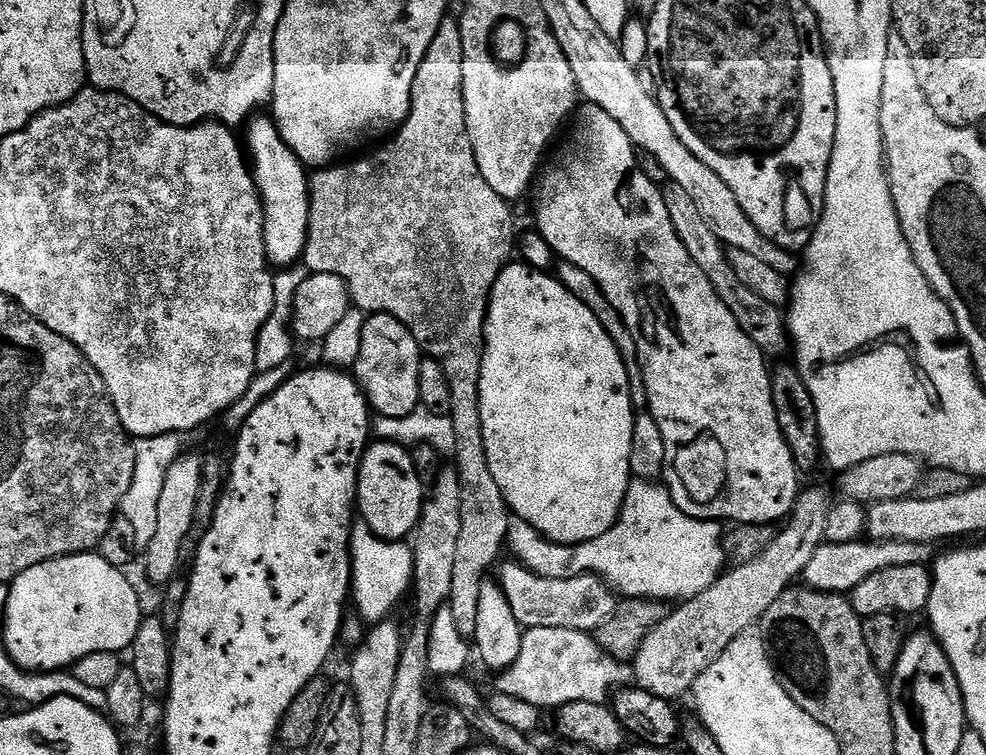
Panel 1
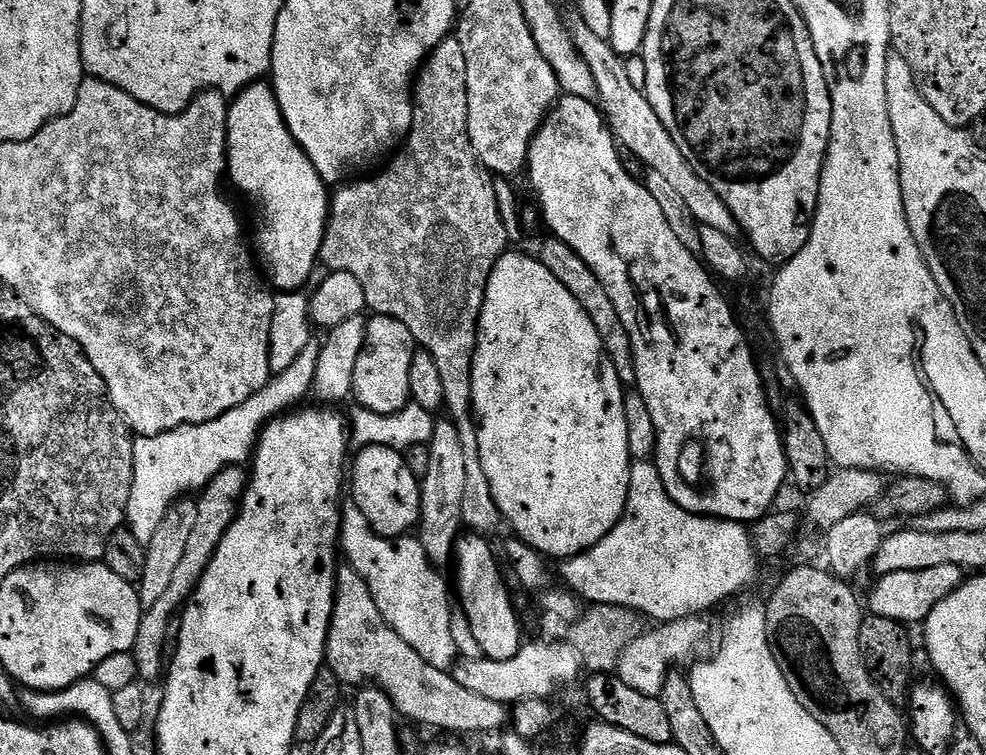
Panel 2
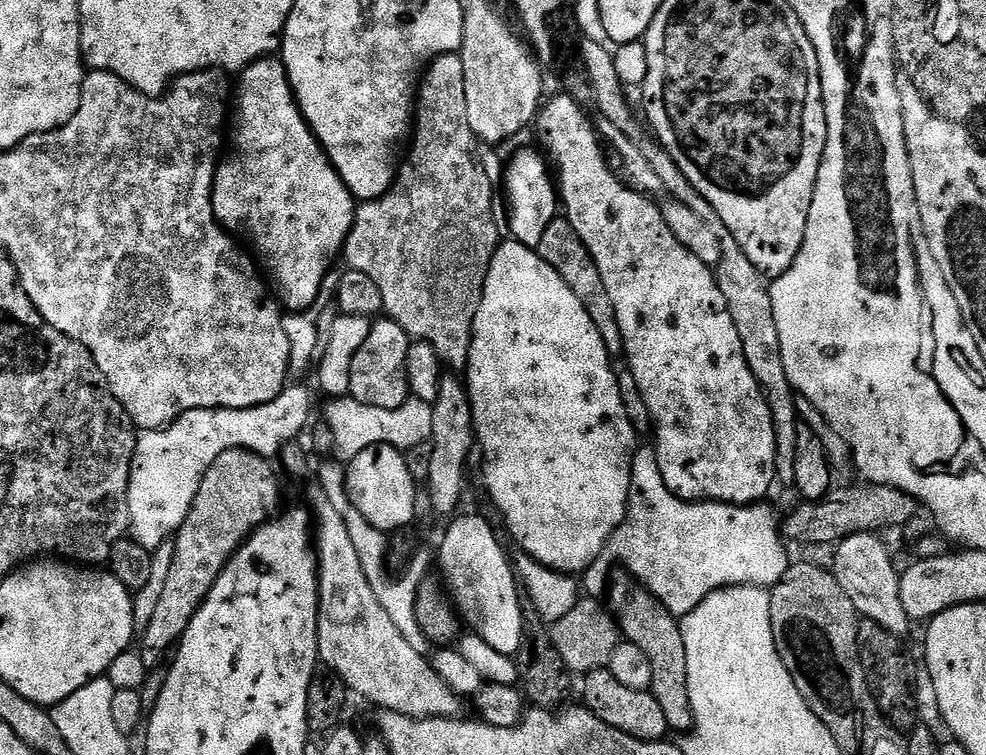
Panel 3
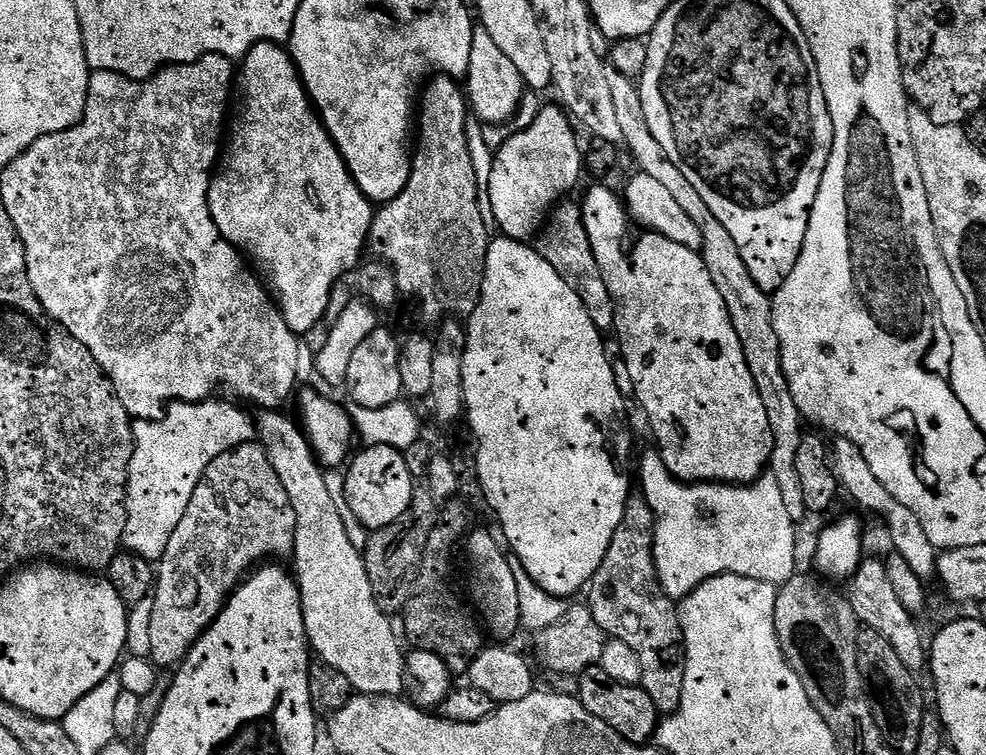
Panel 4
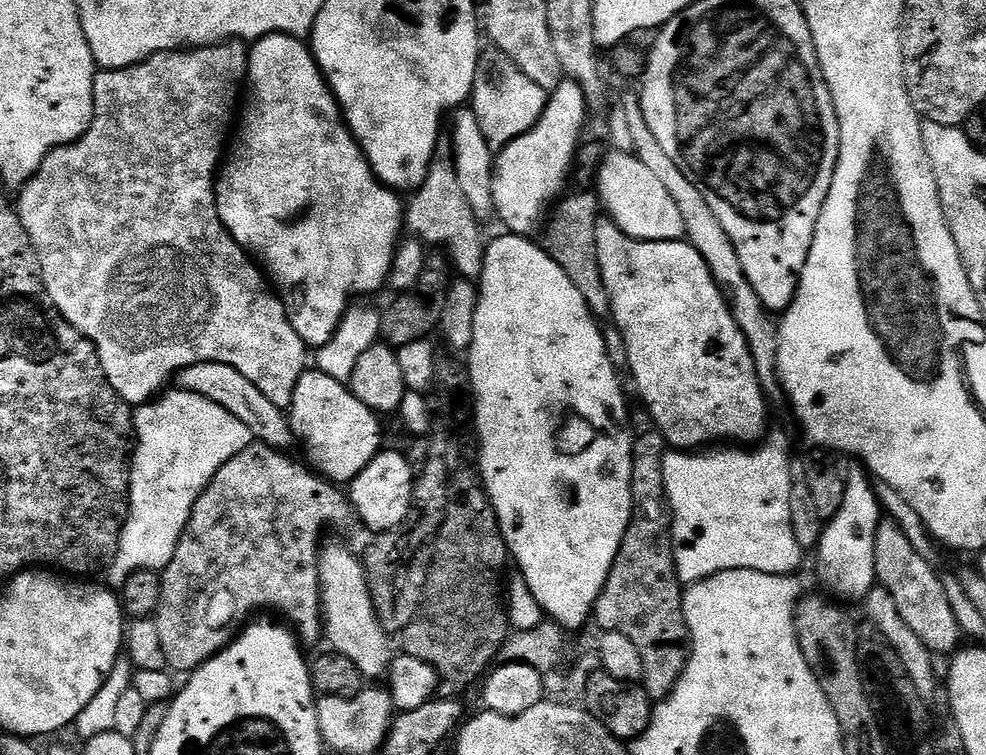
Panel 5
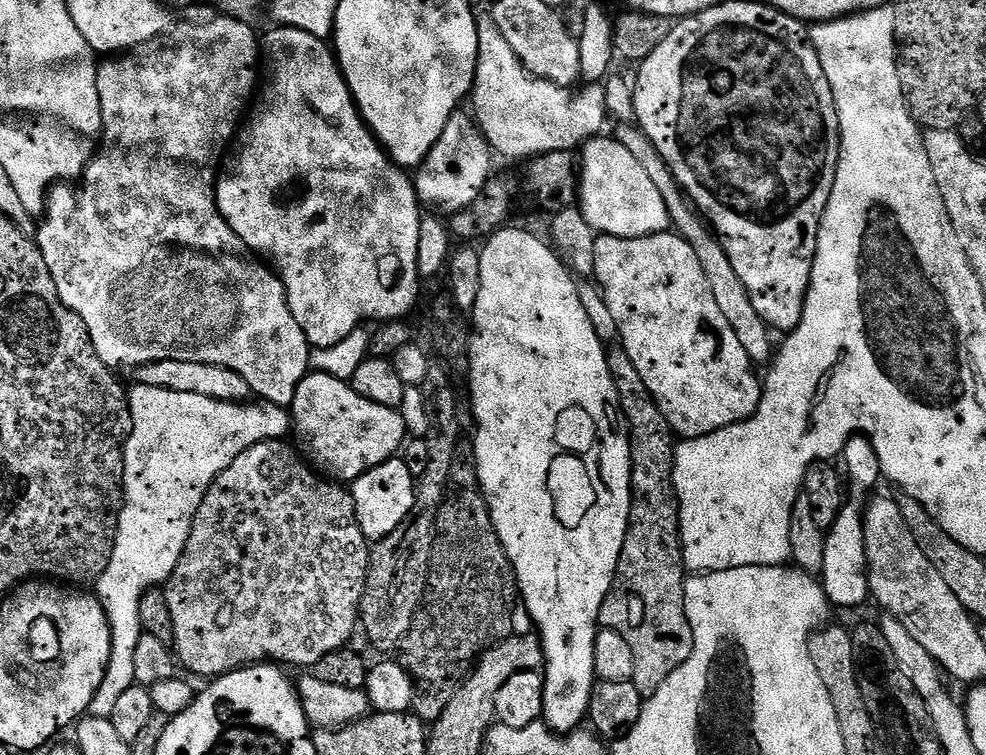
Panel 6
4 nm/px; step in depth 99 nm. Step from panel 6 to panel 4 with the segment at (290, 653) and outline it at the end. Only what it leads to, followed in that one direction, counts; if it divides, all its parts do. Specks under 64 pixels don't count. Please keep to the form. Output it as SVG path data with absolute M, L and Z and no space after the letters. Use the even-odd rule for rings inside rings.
M256 442L240 444L229 452L223 452L218 458L214 458L214 462L210 462L210 466L206 466L206 470L190 498L190 506L186 506L186 514L182 514L182 522L178 522L178 530L174 530L174 534L170 538L166 550L160 556L156 568L156 587L152 596L154 619L150 621L150 659L157 669L175 669L183 664L185 658L188 657L188 651L195 646L202 633L218 618L218 614L224 609L224 605L228 603L229 596L240 587L245 577L257 566L263 565L273 558L280 558L276 556L291 557L295 546L296 514L290 504L290 494L286 494L286 486L282 486L282 481L278 478L278 474L274 472L274 466L270 464L270 458L263 447Z

